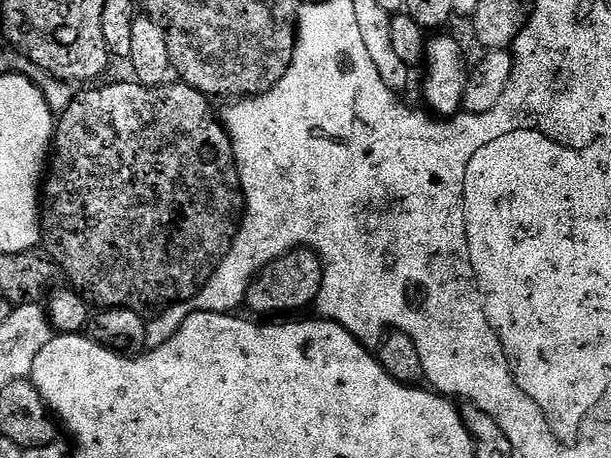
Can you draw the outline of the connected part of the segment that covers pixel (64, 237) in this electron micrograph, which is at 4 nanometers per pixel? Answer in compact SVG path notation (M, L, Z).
M168 81L161 87L145 87L142 83L107 83L104 87L91 85L80 95L76 94L67 108L58 116L53 140L53 154L49 159L49 170L45 175L45 186L41 195L45 202L41 207L43 238L41 247L55 262L60 272L67 274L72 288L95 309L120 307L144 317L154 317L175 303L192 299L213 277L221 261L229 253L243 221L245 204L243 186L239 180L237 161L233 153L231 138L223 126L217 111L211 108L212 100L182 81Z

